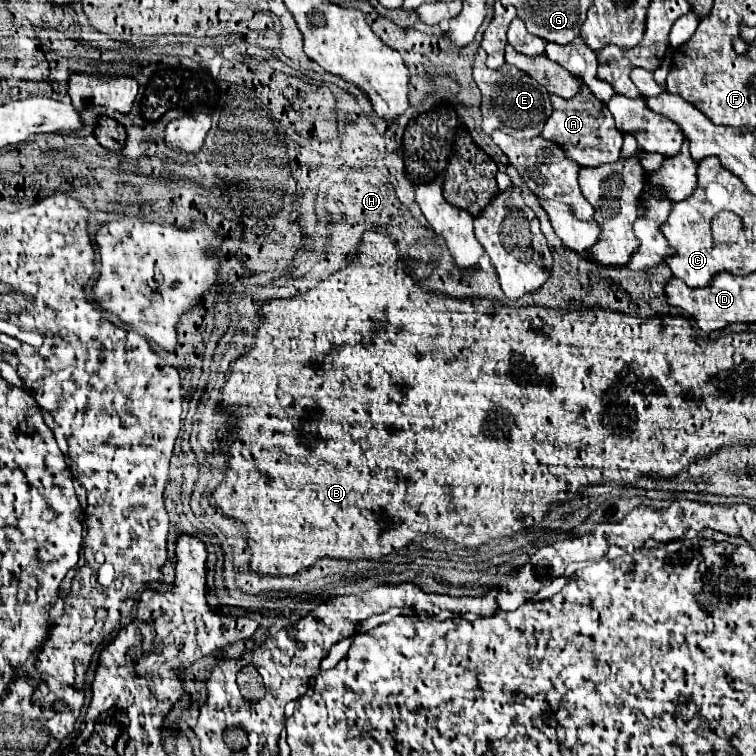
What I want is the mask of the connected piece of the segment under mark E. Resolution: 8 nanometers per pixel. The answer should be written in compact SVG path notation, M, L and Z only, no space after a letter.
M479 49L473 63L473 79L483 95L483 101L481 101L483 133L491 135L495 129L501 129L517 139L535 137L541 133L545 121L551 115L551 101L549 101L549 93L533 77L509 65L503 65L501 69L489 69L487 53Z

